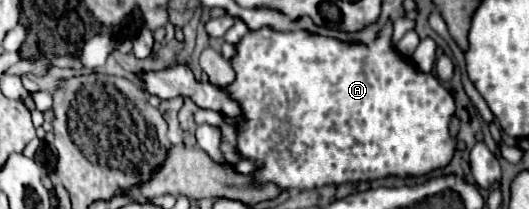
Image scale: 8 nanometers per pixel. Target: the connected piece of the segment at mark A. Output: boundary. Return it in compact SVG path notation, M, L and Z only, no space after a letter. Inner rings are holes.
M391 22L377 34L375 42L371 46L363 46L363 44L345 44L339 42L335 38L325 38L325 36L315 36L309 32L273 32L269 28L257 30L257 32L247 32L245 38L235 46L237 48L237 56L233 58L231 66L235 68L235 82L227 88L227 92L231 94L231 98L235 98L241 108L243 108L243 116L239 118L227 118L225 120L237 128L237 140L239 140L239 152L243 158L251 158L257 164L255 170L255 180L257 182L275 182L281 188L297 188L297 190L313 190L313 188L321 188L325 184L343 184L343 182L363 182L363 180L379 180L379 178L387 178L387 176L399 176L399 178L407 178L407 176L425 176L433 170L445 168L453 154L455 154L455 140L449 136L449 120L455 112L455 102L453 96L439 84L439 80L431 74L421 74L417 72L417 68L403 56L399 56L395 52L395 48L391 46ZM293 122L293 130L289 130L289 134L283 132L283 124Z

